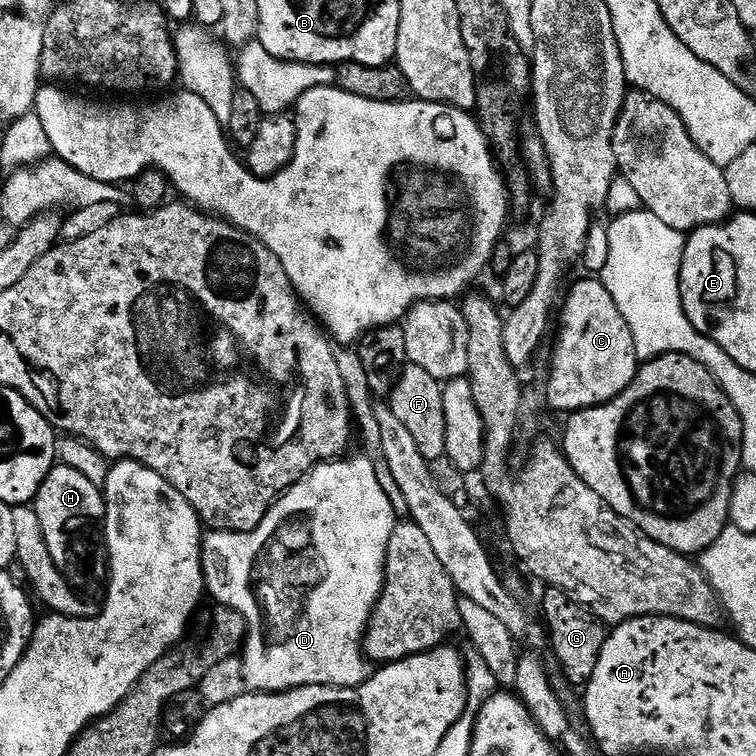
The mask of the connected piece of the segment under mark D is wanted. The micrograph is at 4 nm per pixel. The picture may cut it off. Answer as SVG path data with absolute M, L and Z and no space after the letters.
M363 454L357 456L349 455L347 458L337 458L327 461L323 464L316 465L300 483L289 488L266 514L266 518L262 518L262 522L252 532L214 532L209 531L203 537L200 549L202 550L202 566L204 567L204 583L206 592L209 597L213 596L215 603L222 608L229 608L231 612L235 612L241 621L246 625L246 635L242 640L242 659L244 662L244 683L251 691L254 692L289 692L292 688L302 688L304 686L330 686L331 688L356 688L360 684L365 684L370 675L370 664L364 654L364 633L368 630L368 623L372 617L372 612L376 608L376 603L380 601L380 595L384 589L384 567L386 566L386 554L390 546L390 538L394 534L398 517L394 506L390 506L390 498L386 498L386 490L382 490L382 486L378 483L378 474L374 474L374 466L368 461L368 457Z

